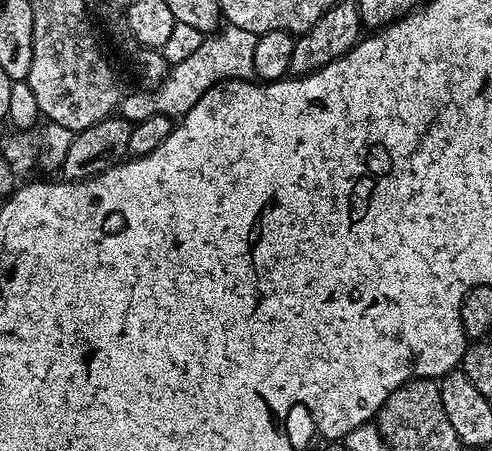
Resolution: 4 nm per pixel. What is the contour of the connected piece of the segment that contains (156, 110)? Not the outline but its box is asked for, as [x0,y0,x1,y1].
[120,26,258,122]

